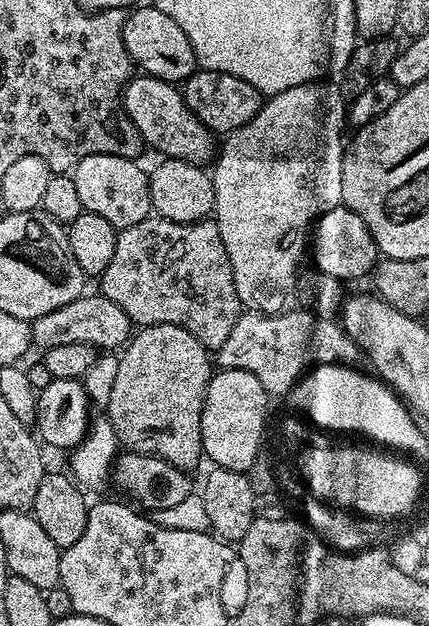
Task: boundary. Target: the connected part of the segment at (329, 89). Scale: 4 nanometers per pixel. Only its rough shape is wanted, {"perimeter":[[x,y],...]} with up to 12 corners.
{"perimeter":[[338,85],[270,95],[214,159],[213,221],[248,311],[296,305],[341,205]]}

